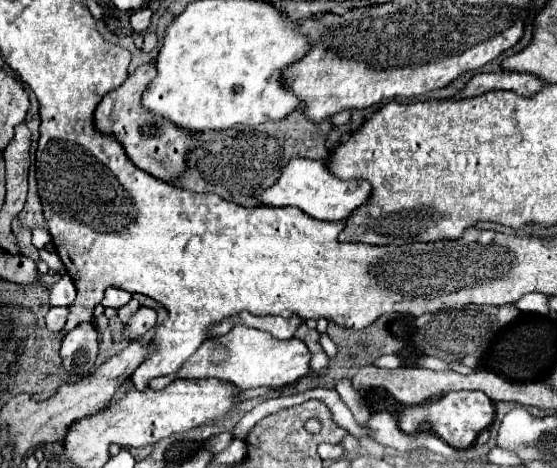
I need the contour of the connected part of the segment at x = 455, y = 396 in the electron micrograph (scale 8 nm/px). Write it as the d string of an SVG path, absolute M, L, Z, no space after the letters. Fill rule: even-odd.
M454 391L446 393L442 399L430 403L430 405L416 405L416 407L404 407L400 411L400 427L406 433L414 433L422 423L428 423L430 429L444 439L454 449L468 449L474 439L480 435L480 431L488 429L494 421L494 405L482 391Z

